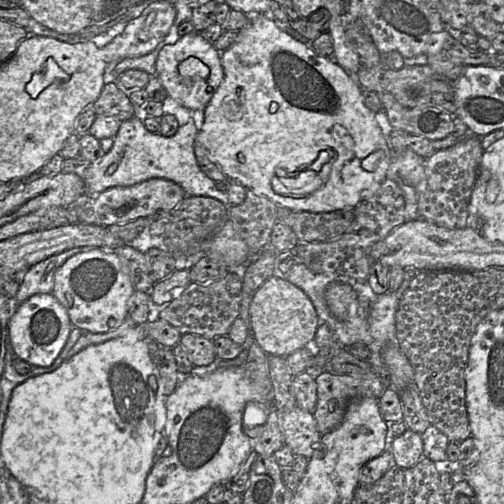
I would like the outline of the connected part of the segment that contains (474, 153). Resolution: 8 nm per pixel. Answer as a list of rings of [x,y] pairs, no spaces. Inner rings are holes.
[[[469,135],[447,149],[436,150],[426,159],[425,177],[417,186],[418,219],[449,229],[467,227],[469,203],[484,153],[481,138]]]

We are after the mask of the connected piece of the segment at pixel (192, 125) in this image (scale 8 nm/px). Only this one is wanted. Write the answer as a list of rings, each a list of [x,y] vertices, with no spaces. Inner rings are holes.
[[[142,115],[121,122],[112,148],[101,158],[89,162],[83,170],[82,179],[87,188],[87,196],[97,196],[111,187],[129,187],[151,178],[171,180],[180,185],[187,196],[204,196],[214,198],[229,206],[228,196],[217,189],[215,181],[210,179],[199,167],[194,152],[195,139],[199,132],[199,120],[191,119],[180,126],[171,137],[154,134],[143,124]]]

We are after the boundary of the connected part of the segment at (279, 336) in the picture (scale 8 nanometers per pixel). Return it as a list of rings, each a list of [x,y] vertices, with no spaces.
[[[275,274],[255,291],[250,303],[251,335],[254,342],[267,354],[287,357],[293,352],[313,347],[320,324],[311,300],[283,275]]]

